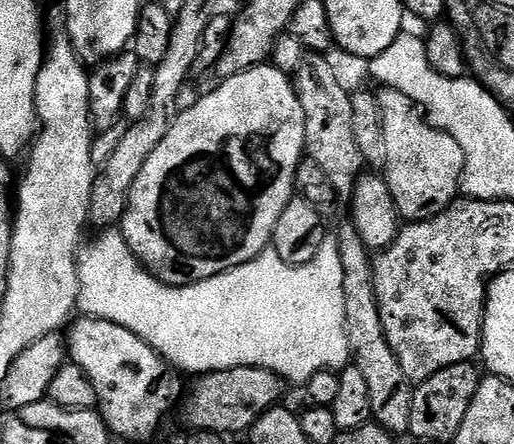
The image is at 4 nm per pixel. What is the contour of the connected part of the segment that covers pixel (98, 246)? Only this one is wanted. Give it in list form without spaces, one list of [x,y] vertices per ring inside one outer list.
[[[105,227],[98,233],[101,234],[90,245],[89,242],[82,244],[79,250],[79,264],[77,267],[79,295],[77,296],[77,304],[80,312],[87,317],[107,319],[111,323],[119,323],[119,327],[127,327],[127,331],[139,335],[139,339],[143,339],[143,343],[147,343],[164,361],[168,361],[174,369],[182,374],[188,375],[188,373],[193,373],[192,375],[200,375],[203,373],[214,373],[215,371],[227,371],[235,367],[263,367],[267,371],[279,375],[282,381],[286,383],[294,381],[297,387],[301,387],[304,386],[306,381],[311,379],[311,375],[315,375],[319,371],[324,369],[340,371],[350,364],[347,327],[345,326],[345,304],[343,303],[343,263],[339,260],[339,247],[337,246],[336,236],[322,236],[319,251],[315,255],[315,259],[311,259],[311,263],[288,265],[283,263],[283,259],[279,259],[277,253],[266,251],[260,253],[255,259],[251,259],[234,269],[223,271],[211,279],[203,279],[193,285],[164,285],[133,254],[120,228]]]

